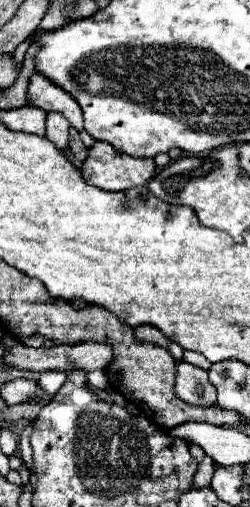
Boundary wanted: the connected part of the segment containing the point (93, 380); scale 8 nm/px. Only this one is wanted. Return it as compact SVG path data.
M95 370L87 374L89 385L99 389L105 389L108 386L107 373L104 370Z

